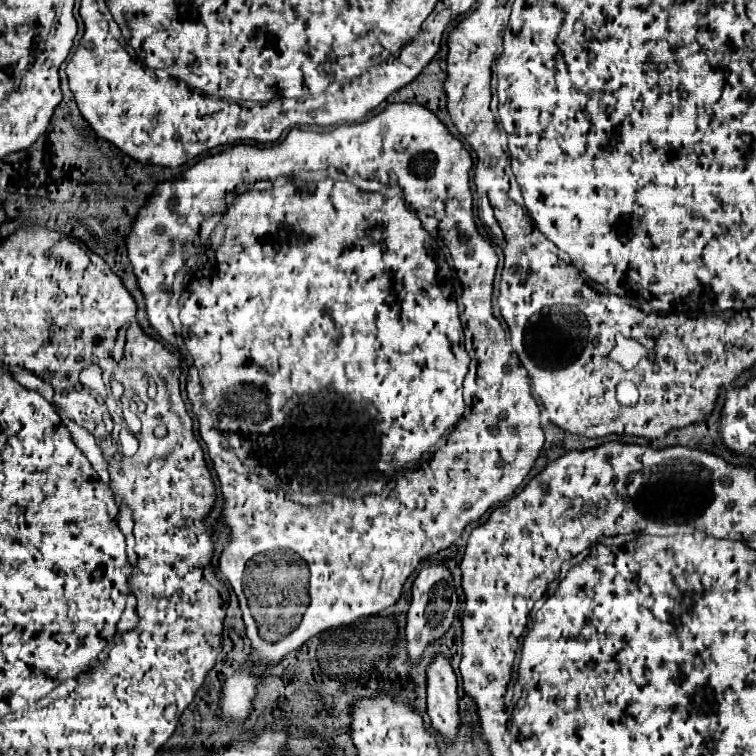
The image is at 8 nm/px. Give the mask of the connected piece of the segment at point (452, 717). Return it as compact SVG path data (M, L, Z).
M437 655L427 669L427 713L433 729L453 743L459 733L457 677L443 655Z

